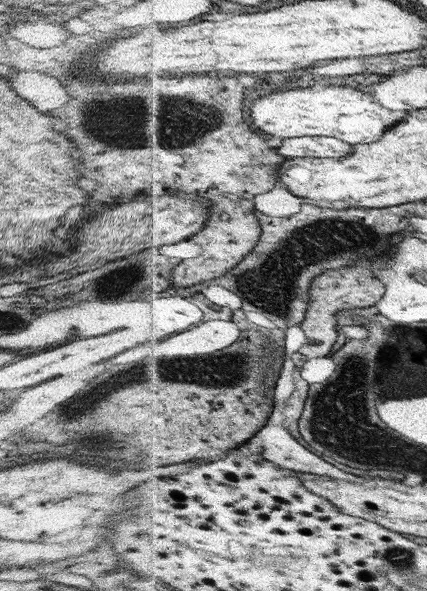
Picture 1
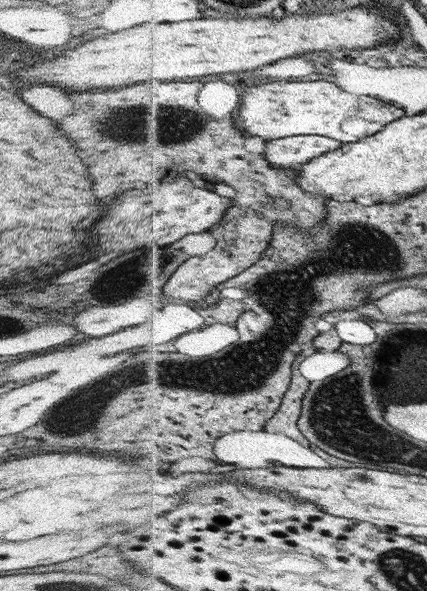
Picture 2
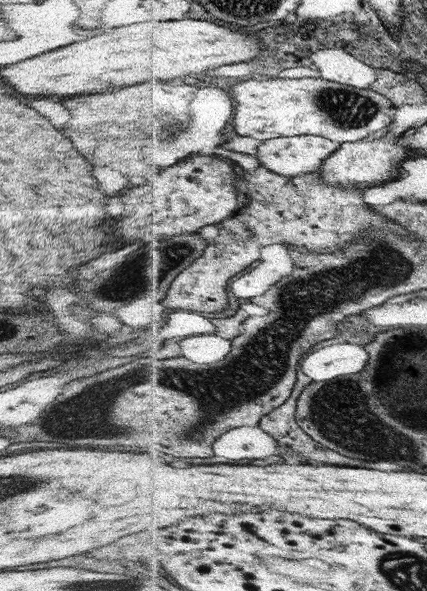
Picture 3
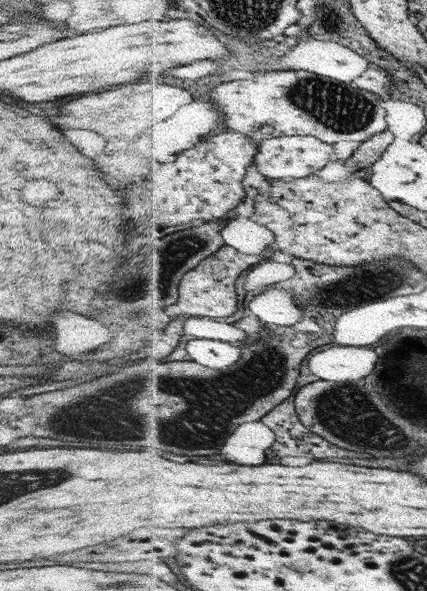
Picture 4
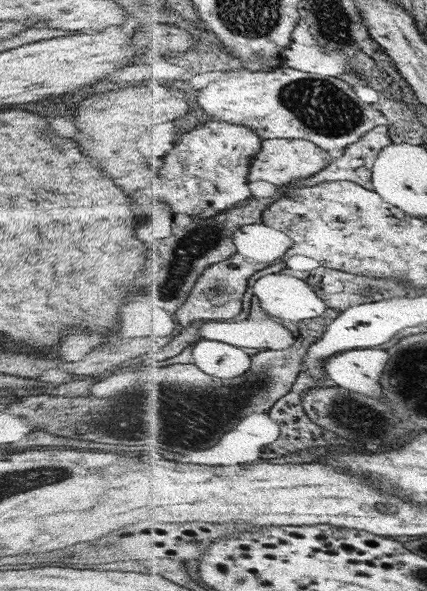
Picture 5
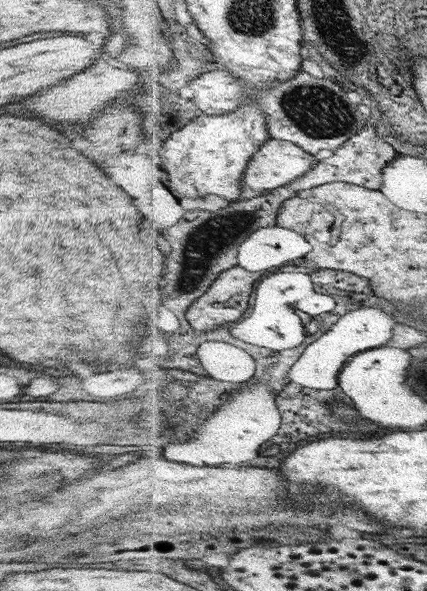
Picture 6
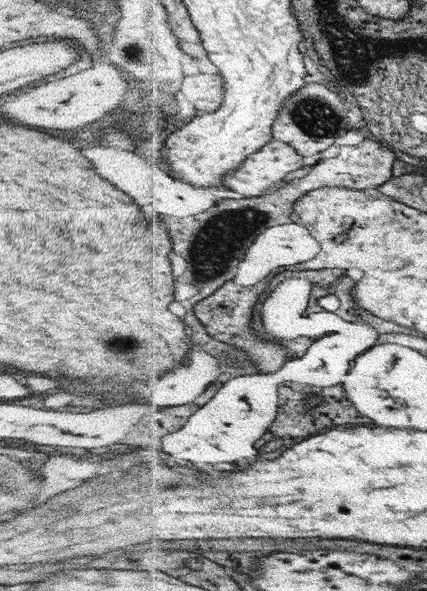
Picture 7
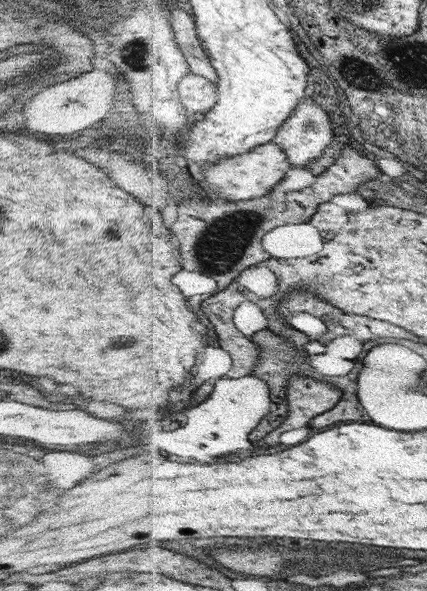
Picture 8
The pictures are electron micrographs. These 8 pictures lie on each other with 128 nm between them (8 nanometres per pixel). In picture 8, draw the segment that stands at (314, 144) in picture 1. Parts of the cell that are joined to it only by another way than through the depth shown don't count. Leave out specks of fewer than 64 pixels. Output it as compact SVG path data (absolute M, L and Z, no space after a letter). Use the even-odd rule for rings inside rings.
M275 140L271 143L259 146L252 152L239 154L232 158L223 158L224 162L217 162L216 166L208 166L206 180L218 190L218 195L228 198L228 201L238 202L254 200L271 195L276 185L288 176L288 170L292 170L293 162L281 144Z

